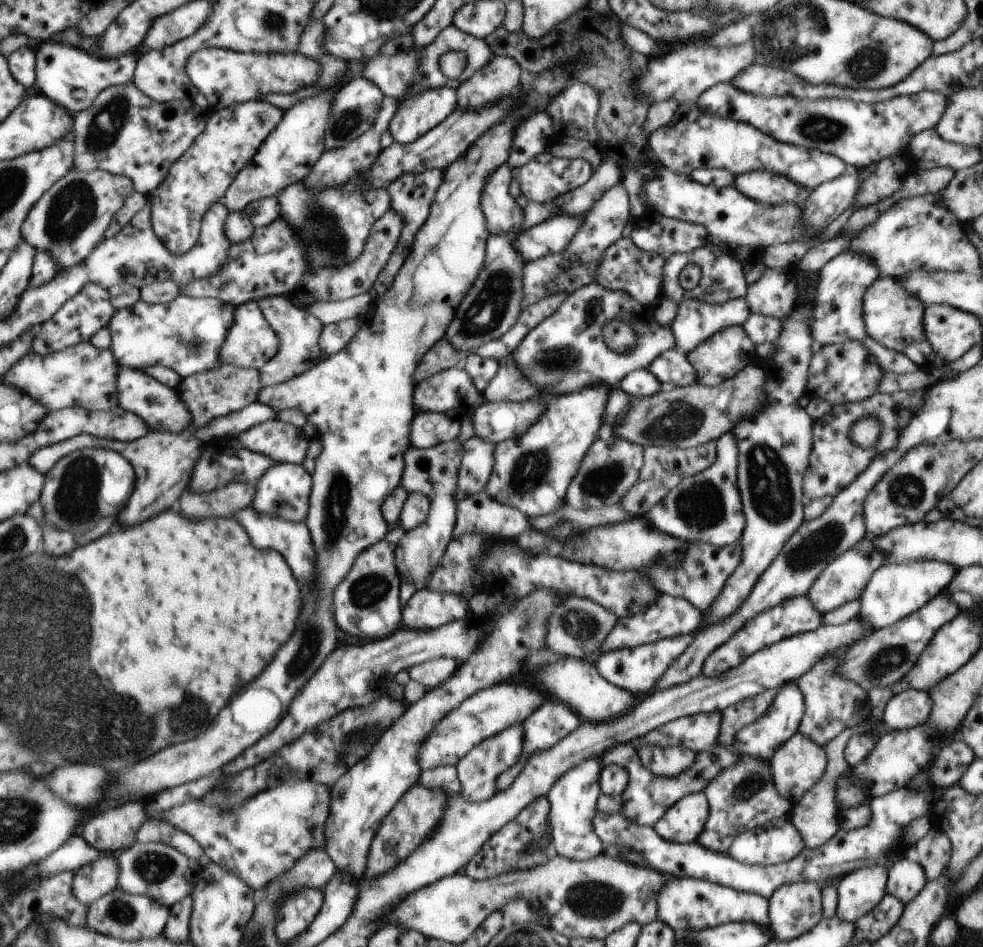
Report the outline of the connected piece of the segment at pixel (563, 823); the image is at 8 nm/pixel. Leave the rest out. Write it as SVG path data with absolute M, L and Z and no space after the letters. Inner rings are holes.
M594 758L587 759L578 764L573 770L568 770L554 784L551 792L546 796L550 802L549 828L552 849L558 855L569 860L588 861L599 856L603 852L601 838L597 836L593 828L593 820L596 818L596 802L601 794L600 764Z

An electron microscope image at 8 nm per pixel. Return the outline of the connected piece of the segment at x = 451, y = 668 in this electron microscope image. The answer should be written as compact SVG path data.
M437 657L436 659L418 664L408 670L411 681L422 684L428 688L441 686L448 678L454 675L460 664L449 657Z

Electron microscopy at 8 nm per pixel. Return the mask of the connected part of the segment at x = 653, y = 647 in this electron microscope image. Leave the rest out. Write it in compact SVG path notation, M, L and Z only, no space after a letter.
M695 634L681 635L638 647L607 651L597 658L594 666L610 684L633 694L650 694L656 690L657 684L664 678L665 673L689 649L694 640Z

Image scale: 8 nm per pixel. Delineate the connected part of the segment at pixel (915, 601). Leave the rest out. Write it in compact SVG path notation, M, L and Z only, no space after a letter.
M906 561L902 563L885 563L878 568L859 599L857 618L867 627L868 631L880 631L899 623L906 616L925 607L940 592L946 590L957 575L951 563L941 561Z

